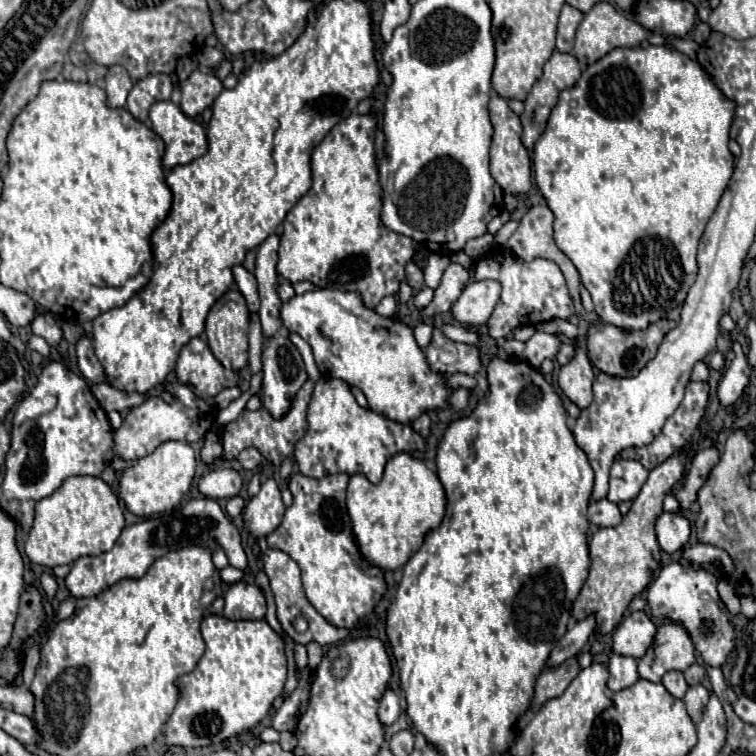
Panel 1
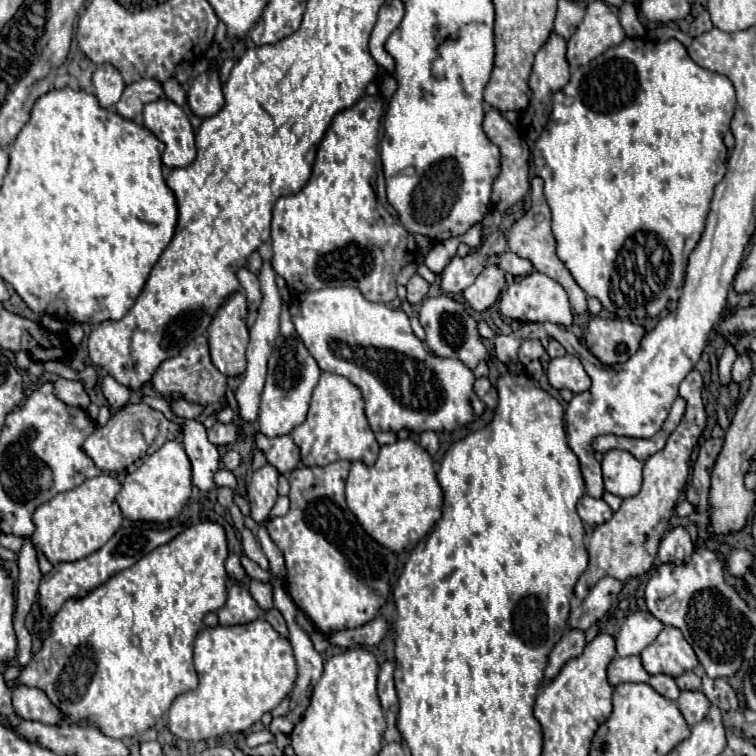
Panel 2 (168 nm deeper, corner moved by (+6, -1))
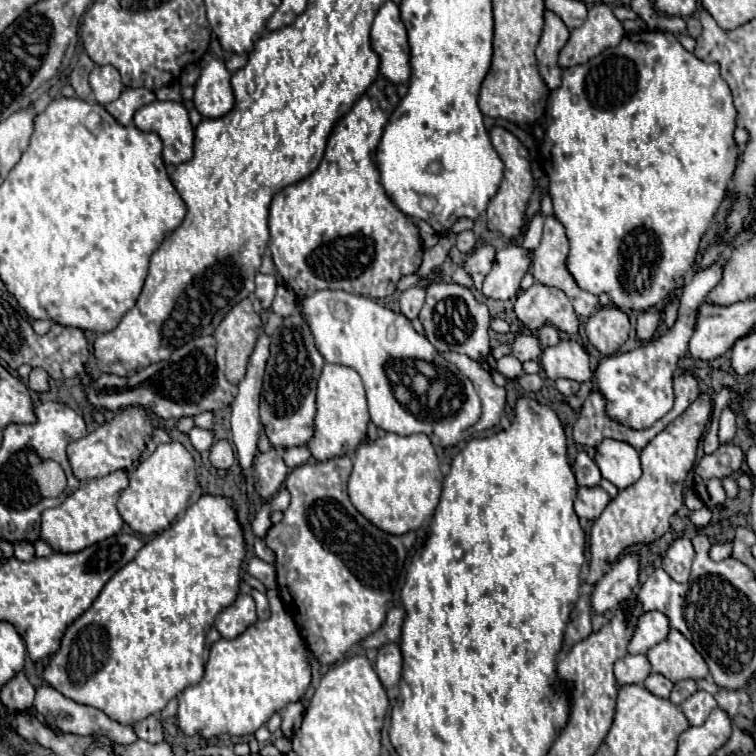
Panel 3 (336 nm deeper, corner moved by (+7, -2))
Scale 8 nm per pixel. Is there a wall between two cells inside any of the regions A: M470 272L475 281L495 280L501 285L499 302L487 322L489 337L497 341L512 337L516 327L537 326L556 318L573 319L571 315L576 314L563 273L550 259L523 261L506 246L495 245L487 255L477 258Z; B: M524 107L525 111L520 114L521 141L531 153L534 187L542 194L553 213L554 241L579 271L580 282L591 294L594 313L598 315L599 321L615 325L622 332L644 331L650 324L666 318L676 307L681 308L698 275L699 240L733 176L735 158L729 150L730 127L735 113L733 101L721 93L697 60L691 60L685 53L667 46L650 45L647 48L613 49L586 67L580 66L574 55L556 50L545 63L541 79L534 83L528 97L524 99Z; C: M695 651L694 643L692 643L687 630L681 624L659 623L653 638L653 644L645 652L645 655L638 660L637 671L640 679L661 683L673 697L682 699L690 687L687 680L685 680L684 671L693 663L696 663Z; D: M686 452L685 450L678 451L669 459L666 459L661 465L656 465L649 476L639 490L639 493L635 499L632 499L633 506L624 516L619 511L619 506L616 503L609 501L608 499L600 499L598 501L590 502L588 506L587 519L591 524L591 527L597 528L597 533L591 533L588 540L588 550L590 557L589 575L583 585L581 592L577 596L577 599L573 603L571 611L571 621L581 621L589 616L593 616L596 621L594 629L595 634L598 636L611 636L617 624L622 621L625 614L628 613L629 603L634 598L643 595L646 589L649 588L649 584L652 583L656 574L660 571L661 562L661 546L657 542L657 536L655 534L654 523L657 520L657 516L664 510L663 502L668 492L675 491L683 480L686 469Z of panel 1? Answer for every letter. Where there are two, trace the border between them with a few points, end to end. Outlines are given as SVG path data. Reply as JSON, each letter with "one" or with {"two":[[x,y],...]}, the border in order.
{"A":"one","B":{"two":[[583,67],[575,82],[557,96],[544,129],[534,142],[531,152]]},"C":{"two":[[683,672],[676,669],[669,670],[661,678],[660,682]]},"D":{"two":[[622,516],[620,521],[614,526],[597,528]]}}

